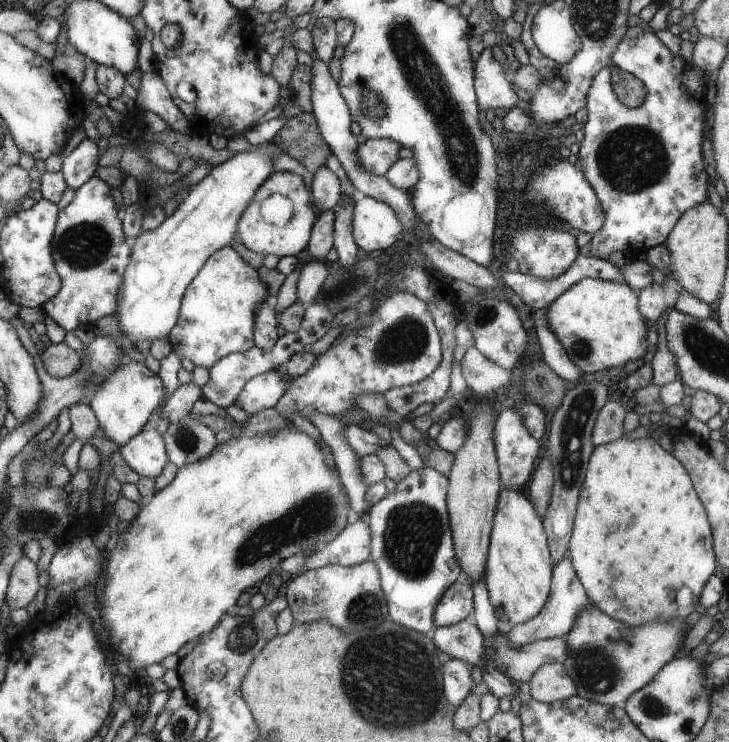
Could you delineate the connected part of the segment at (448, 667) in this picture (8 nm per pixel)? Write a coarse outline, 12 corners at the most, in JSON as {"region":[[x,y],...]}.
{"region":[[459,658],[443,666],[444,696],[455,708],[473,686]]}

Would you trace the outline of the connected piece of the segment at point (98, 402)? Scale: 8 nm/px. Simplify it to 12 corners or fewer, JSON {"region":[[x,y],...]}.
{"region":[[143,362],[117,366],[87,404],[120,447],[165,386]]}

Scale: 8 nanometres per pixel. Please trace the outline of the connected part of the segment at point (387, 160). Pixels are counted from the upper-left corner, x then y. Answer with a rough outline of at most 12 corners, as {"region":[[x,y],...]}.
{"region":[[388,139],[357,146],[358,166],[384,176],[398,160],[400,147]]}

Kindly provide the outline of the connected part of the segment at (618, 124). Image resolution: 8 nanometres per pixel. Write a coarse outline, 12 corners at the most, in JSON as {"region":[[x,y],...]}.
{"region":[[629,27],[592,78],[577,164],[643,256],[708,201],[703,116]]}

